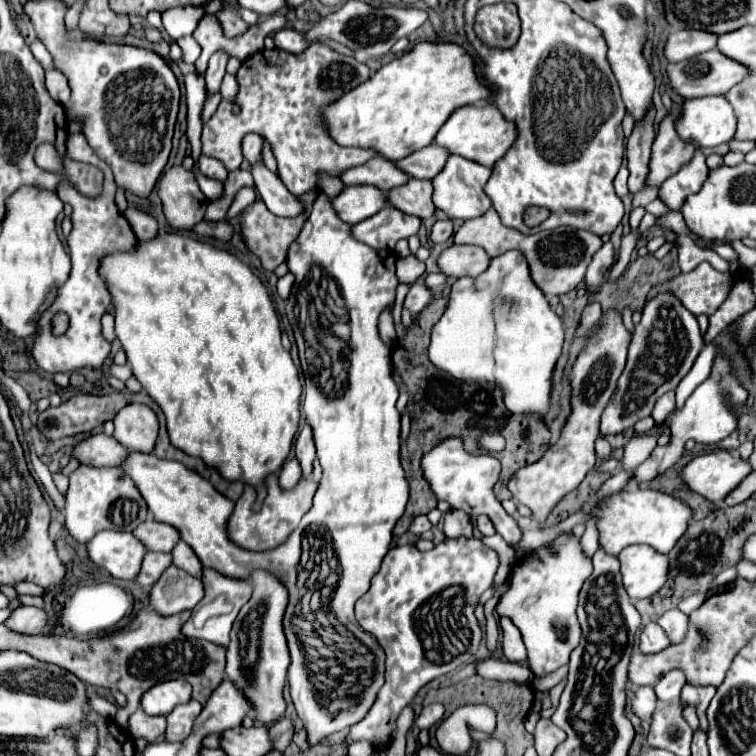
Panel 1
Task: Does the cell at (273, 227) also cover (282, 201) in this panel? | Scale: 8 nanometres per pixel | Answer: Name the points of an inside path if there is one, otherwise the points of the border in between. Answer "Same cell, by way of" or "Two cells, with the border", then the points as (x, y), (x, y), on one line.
Two cells, with the border (261, 200), (264, 201), (268, 210), (277, 217), (295, 218), (305, 212), (305, 204), (300, 197)

